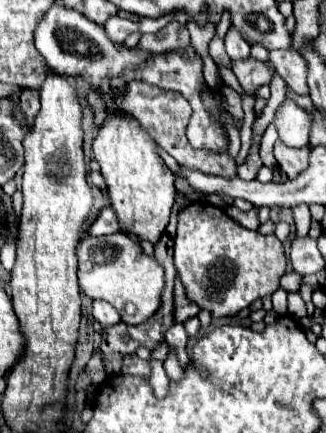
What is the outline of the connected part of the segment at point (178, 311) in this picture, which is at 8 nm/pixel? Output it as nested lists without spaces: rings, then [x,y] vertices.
[[[176,279],[176,287],[174,287],[174,323],[184,323],[190,317],[196,317],[200,313],[200,309],[190,303],[190,299],[184,293],[184,285],[180,279]]]

